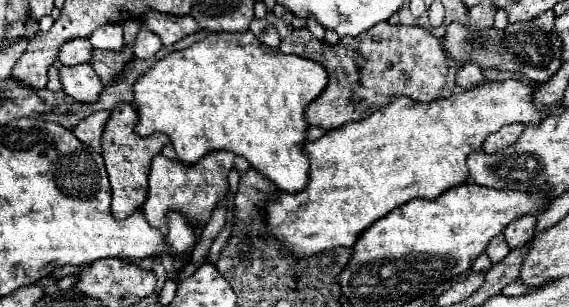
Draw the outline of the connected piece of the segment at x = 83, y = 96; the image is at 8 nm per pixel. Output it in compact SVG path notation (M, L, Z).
M64 66L60 68L60 80L64 84L64 92L76 102L96 102L100 98L100 90L104 90L98 74L92 70L92 66Z

